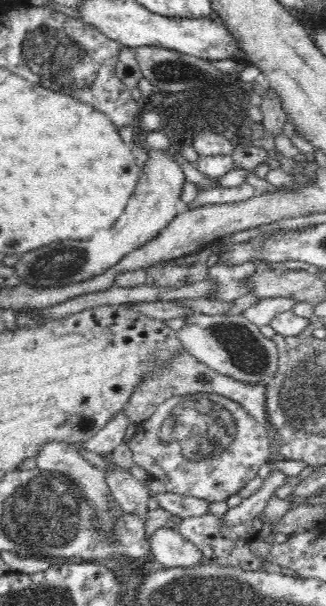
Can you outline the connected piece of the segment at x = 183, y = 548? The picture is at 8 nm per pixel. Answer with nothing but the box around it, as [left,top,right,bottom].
[149,524,201,568]

